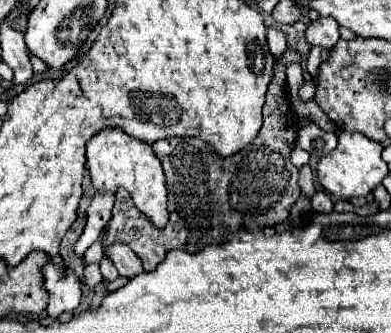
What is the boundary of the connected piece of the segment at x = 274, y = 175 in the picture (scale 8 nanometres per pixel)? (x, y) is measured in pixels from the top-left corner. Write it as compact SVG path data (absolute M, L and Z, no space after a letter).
M287 49L281 61L275 65L275 75L269 85L267 103L263 107L263 127L255 141L245 147L245 163L243 151L223 159L197 137L171 137L155 141L153 151L161 159L167 175L171 213L169 223L163 229L156 228L136 208L129 193L119 188L115 194L113 219L107 225L103 247L107 247L111 241L123 241L139 255L145 269L153 271L169 249L185 249L189 253L197 253L207 245L223 243L223 237L231 233L263 231L265 227L275 227L277 223L287 221L293 203L299 199L299 171L289 161L289 151L295 145L299 121L291 111L285 95L287 63L299 63L299 53Z

